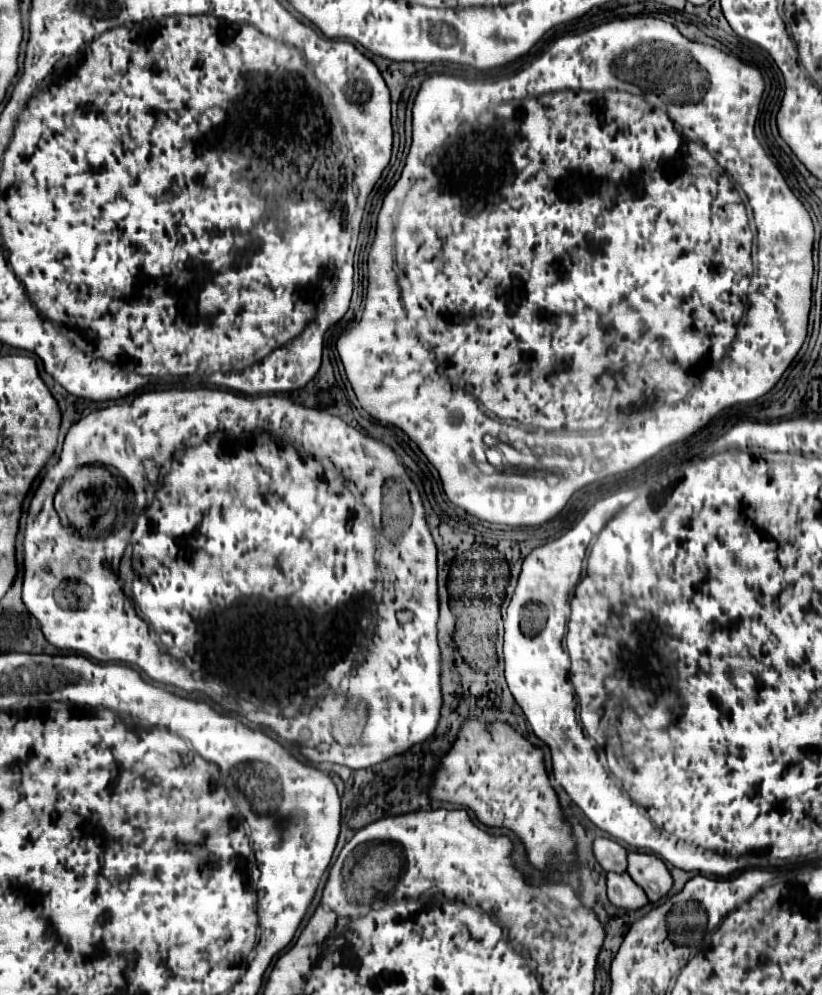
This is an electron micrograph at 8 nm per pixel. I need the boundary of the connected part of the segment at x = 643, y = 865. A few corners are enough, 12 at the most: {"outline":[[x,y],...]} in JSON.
{"outline":[[628,851],[626,871],[656,903],[672,887],[666,865]]}

